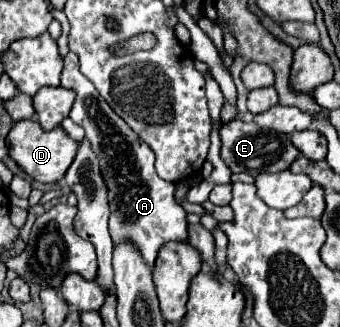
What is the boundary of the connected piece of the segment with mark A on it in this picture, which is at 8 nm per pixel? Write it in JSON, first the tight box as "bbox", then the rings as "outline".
{"bbox":[62,52,186,264],"outline":[[[69,52],[63,59],[62,86],[78,92],[70,118],[86,130],[86,138],[92,142],[94,152],[100,156],[100,170],[108,184],[110,198],[110,234],[114,242],[132,240],[138,244],[146,264],[154,264],[162,244],[170,240],[186,242],[186,218],[184,208],[174,200],[174,184],[162,180],[154,170],[154,152],[148,144],[138,140],[138,134],[114,114],[108,102],[98,94],[94,84],[80,72],[78,56]]]}

